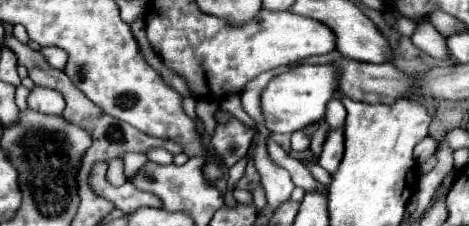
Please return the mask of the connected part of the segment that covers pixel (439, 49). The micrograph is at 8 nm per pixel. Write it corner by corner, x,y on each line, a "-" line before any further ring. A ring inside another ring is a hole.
420,22
412,34
412,44
430,54
436,60
448,60
448,50
442,40
442,34
430,22

